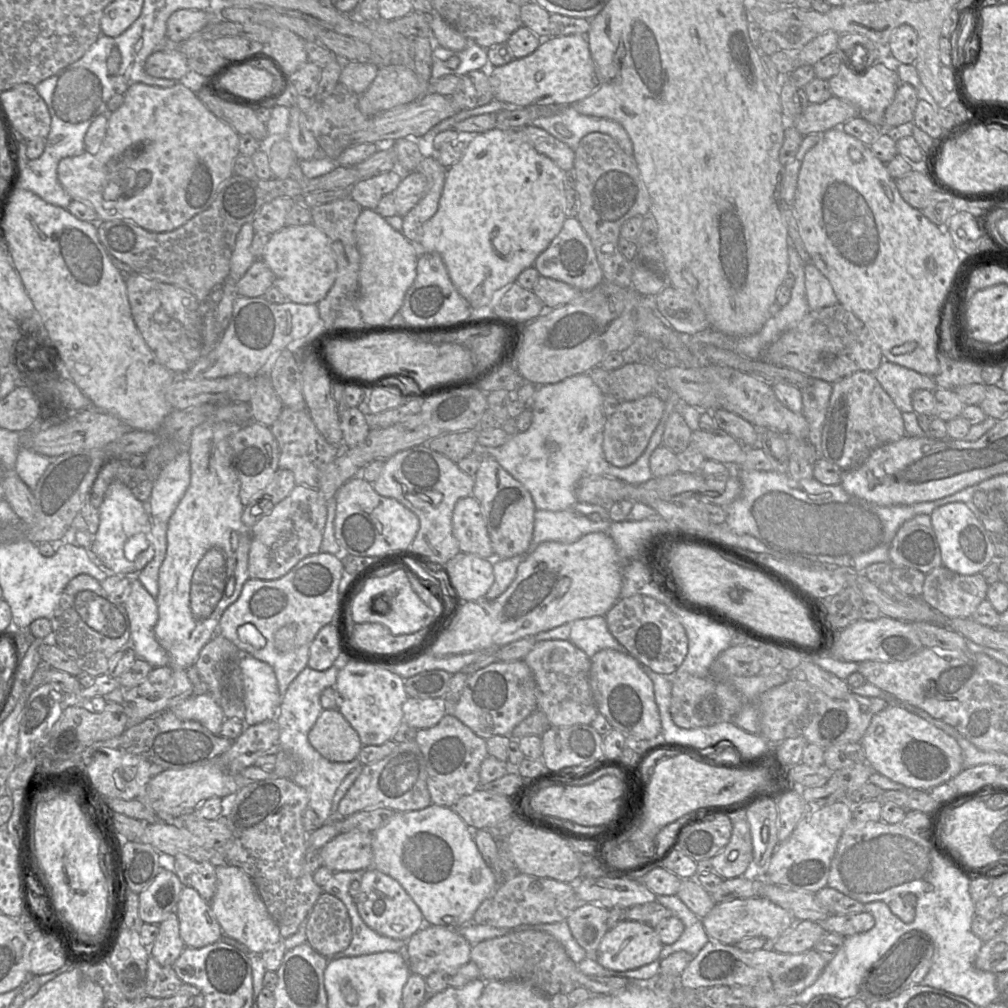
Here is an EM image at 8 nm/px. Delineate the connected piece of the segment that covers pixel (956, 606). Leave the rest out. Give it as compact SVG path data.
M941 565L925 575L922 599L947 618L971 617L977 606L986 599L989 585L981 573L960 575Z

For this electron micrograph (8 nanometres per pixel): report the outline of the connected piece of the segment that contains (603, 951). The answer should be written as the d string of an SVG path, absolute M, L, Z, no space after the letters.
M624 920L607 931L593 958L609 970L627 971L652 963L662 948L654 928Z

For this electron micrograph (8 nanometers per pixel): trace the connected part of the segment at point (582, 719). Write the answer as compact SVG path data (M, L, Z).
M569 640L536 642L523 661L536 682L537 709L542 711L552 727L575 724L591 725L598 709L589 683L590 658Z

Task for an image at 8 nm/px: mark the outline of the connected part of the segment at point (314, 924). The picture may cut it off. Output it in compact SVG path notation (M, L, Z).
M322 892L307 918L306 943L330 960L334 954L344 951L351 939L351 920L346 906L339 898Z

